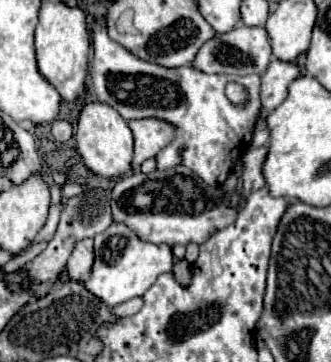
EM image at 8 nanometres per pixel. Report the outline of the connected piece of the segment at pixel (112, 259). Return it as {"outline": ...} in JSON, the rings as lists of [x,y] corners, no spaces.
{"outline":[[[112,222],[108,230],[98,234],[94,238],[94,252],[94,268],[84,286],[108,306],[118,306],[134,296],[144,296],[144,292],[158,280],[158,276],[172,272],[174,266],[170,246],[140,240],[138,234],[130,230],[124,222]]]}

